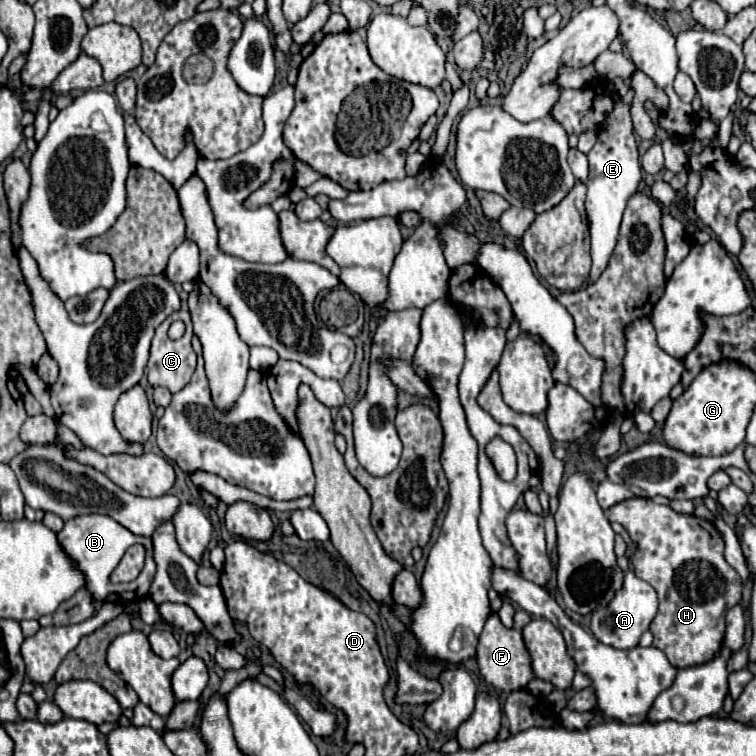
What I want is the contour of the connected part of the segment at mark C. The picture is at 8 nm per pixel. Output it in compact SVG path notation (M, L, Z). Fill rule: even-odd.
M180 309L180 311L176 311L176 313L172 313L170 317L166 317L164 319L164 323L156 329L156 335L154 335L154 339L152 339L152 347L150 347L150 359L148 359L148 381L150 381L150 385L152 387L156 387L156 385L160 385L160 387L166 387L168 391L172 391L172 393L178 393L188 381L190 381L190 377L192 377L192 373L194 373L194 369L196 369L196 353L194 353L194 349L192 349L192 319L190 319L190 313L186 311L186 309ZM176 319L182 319L184 323L186 323L186 333L184 333L184 337L182 339L178 339L178 341L172 341L172 339L168 339L168 327L170 327L170 323L172 321L176 321Z

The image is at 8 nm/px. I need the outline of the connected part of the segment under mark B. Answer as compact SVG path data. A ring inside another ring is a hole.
M90 513L90 515L82 515L82 517L72 517L70 521L66 521L64 529L58 533L58 541L64 547L64 551L76 561L78 569L86 575L86 587L94 595L96 601L130 603L130 601L122 601L124 593L132 593L138 599L148 595L152 579L154 579L154 569L156 569L150 537L138 537L138 535L130 533L126 527L118 525L118 521L114 521L112 517L106 517L102 513ZM134 543L142 543L146 547L146 563L144 563L142 573L130 583L116 583L116 585L110 583L110 579L108 579L110 573L116 569L116 565L120 563L126 549Z

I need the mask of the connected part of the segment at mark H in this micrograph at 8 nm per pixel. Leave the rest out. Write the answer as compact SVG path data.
M630 497L626 501L620 501L618 505L612 505L610 509L606 509L606 517L610 521L620 523L630 535L630 539L638 541L640 549L632 557L634 573L640 579L648 581L658 593L660 609L649 627L654 635L654 647L664 651L668 661L678 669L712 661L722 649L724 627L726 627L724 615L728 609L732 609L742 601L742 579L734 571L734 567L726 563L724 539L714 527L714 523L700 519L696 515L680 515L672 511L670 505L658 505L646 497Z

